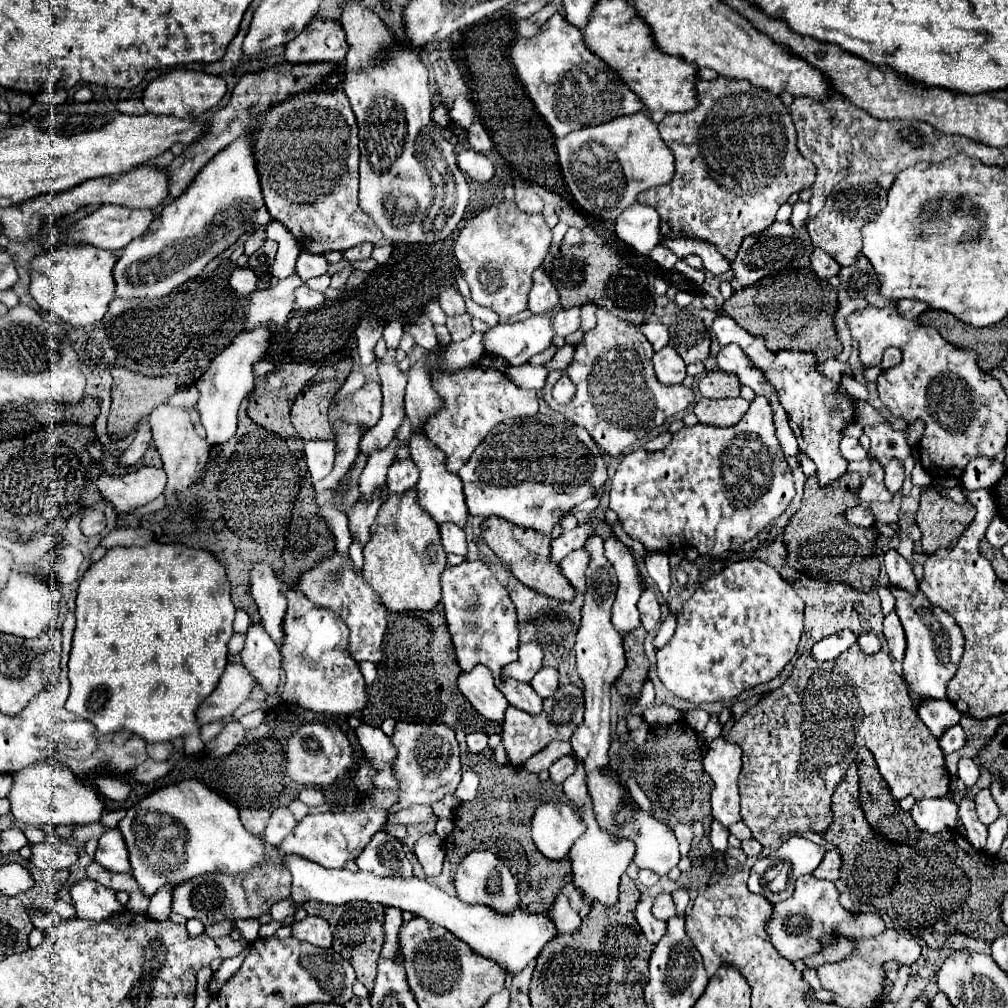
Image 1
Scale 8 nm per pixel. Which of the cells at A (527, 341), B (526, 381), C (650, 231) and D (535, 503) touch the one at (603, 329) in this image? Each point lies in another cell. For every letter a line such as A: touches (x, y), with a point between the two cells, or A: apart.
A: apart
B: touches (545, 381)
C: apart
D: touches (586, 431)

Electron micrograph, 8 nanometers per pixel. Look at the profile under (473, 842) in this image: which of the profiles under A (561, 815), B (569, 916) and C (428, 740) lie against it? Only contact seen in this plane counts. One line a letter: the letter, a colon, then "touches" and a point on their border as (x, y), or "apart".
A: touches (531, 829)
B: touches (553, 902)
C: touches (459, 758)

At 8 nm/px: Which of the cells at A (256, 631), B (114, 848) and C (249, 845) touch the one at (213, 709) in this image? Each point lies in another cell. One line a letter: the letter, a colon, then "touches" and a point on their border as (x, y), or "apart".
A: touches (250, 671)
B: apart
C: apart

